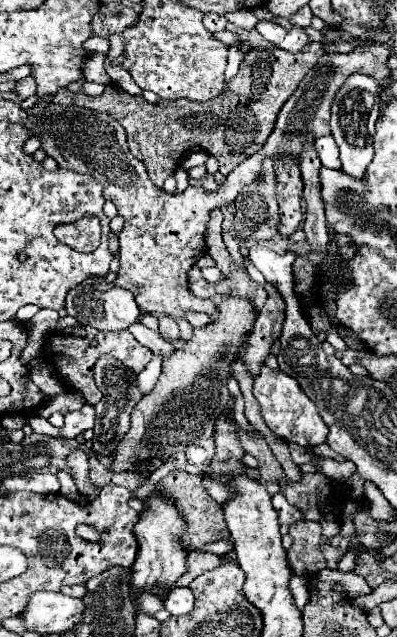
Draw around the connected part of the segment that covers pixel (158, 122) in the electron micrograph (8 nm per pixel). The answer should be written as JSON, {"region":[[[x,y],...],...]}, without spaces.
{"region":[[[324,28],[323,35],[324,40],[322,42],[312,42],[312,44],[308,44],[304,48],[304,52],[298,52],[298,54],[280,50],[276,46],[268,46],[268,48],[254,46],[248,54],[244,54],[244,60],[240,64],[240,70],[228,82],[224,94],[220,94],[218,98],[212,98],[208,102],[160,100],[158,104],[150,104],[142,96],[130,96],[128,92],[124,92],[116,84],[108,84],[106,90],[100,96],[80,96],[80,92],[72,93],[69,90],[65,90],[65,88],[60,88],[54,96],[53,102],[63,105],[82,106],[82,108],[90,108],[90,110],[96,110],[96,112],[106,112],[114,120],[118,120],[124,126],[124,130],[126,130],[130,152],[146,166],[148,176],[152,178],[154,184],[160,187],[160,189],[164,184],[164,180],[176,171],[180,157],[182,157],[183,152],[186,152],[190,146],[200,146],[204,152],[212,154],[218,160],[220,172],[224,176],[228,176],[234,170],[234,166],[238,166],[242,160],[246,160],[250,154],[256,154],[262,148],[262,144],[266,142],[266,138],[274,130],[274,122],[276,122],[278,110],[282,108],[282,104],[286,102],[286,98],[290,98],[290,94],[296,90],[298,82],[306,76],[306,72],[325,53],[324,43],[335,42],[338,39],[344,40],[344,42],[356,40],[352,34],[346,34],[346,32],[334,30],[334,28]]]}

